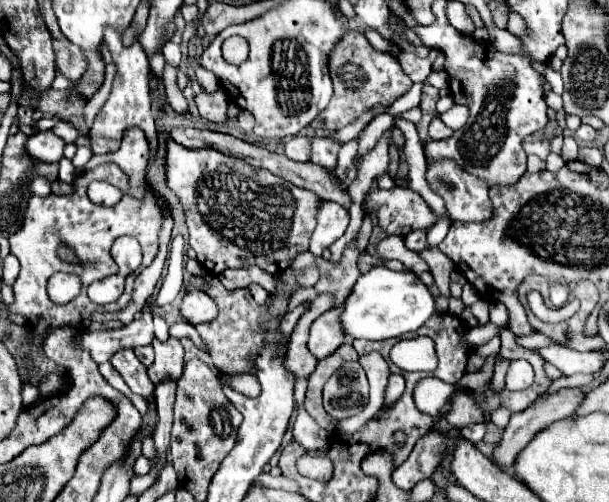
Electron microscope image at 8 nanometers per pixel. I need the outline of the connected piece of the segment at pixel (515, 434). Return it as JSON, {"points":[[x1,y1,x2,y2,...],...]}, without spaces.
{"points":[[562,388,560,392,556,394,550,394,546,398,538,398,530,408,526,408,524,412,518,412,518,414,512,414,510,418,510,424,508,428,504,430,504,438,500,440,500,444,494,448,494,462,498,466,512,466,514,464,514,458,520,454,520,450,530,442,530,438,534,438,534,434,540,430,540,428,546,428,550,426,552,422,556,420,562,420,562,418,568,418,578,406,580,402,584,400,582,392,576,390,576,388]]}

